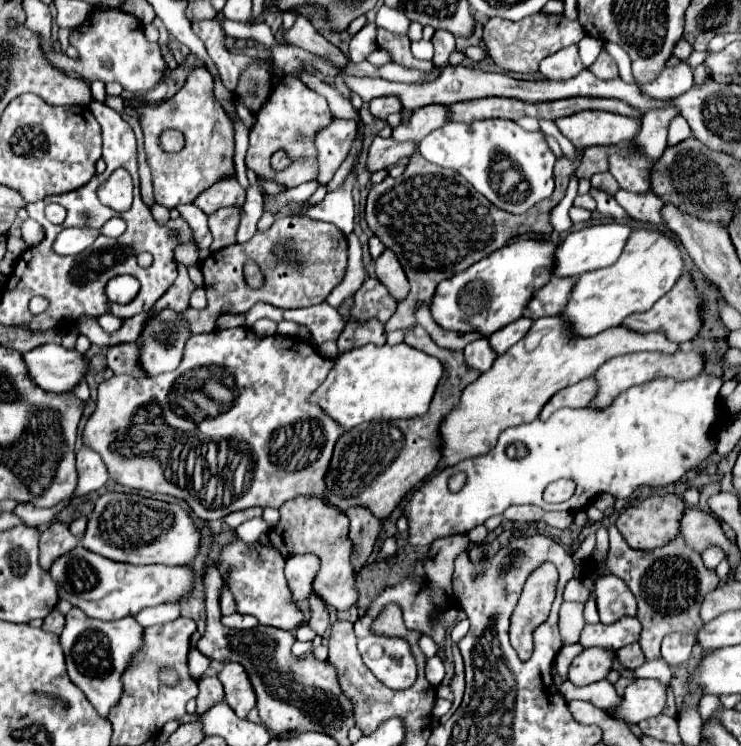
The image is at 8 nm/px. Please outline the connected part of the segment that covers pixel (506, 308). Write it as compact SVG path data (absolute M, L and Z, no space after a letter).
M517 239L499 251L493 251L487 259L467 267L459 275L439 283L435 297L431 301L433 319L449 331L477 331L481 335L491 335L507 323L523 315L527 299L549 283L551 275L551 255L559 247L551 239Z

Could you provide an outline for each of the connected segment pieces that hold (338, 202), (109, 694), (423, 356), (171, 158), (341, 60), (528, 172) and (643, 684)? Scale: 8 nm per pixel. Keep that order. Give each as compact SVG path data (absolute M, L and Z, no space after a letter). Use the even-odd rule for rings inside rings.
M351 171L347 175L347 179L343 181L343 185L335 191L331 191L319 205L311 207L307 211L307 215L311 219L319 219L319 221L329 221L335 227L339 227L339 231L343 231L345 235L349 235L353 231L353 185L355 185L357 177L355 171Z
M73 607L67 613L67 623L61 633L61 647L65 653L69 679L85 693L89 703L103 719L107 719L111 707L119 703L123 695L123 681L121 681L123 671L127 669L127 663L131 663L135 651L139 651L141 645L143 645L143 627L135 623L135 617L119 621L101 621L83 615L83 611L79 611L77 607Z
M407 343L381 347L363 345L343 353L335 361L335 367L311 401L345 429L375 419L411 419L427 413L441 377L443 363Z
M205 65L191 67L185 85L171 99L133 107L145 131L145 153L153 171L155 201L159 205L173 209L177 205L193 203L199 193L211 187L211 183L219 183L223 175L235 175L233 123L223 113L223 107L213 95L213 77L209 75ZM167 129L177 129L185 137L185 147L171 155L167 155L163 147L159 147L159 135Z
M293 11L293 13L297 15L297 19L295 19L295 25L285 31L285 39L291 45L297 45L297 47L313 53L315 57L321 57L321 59L333 63L335 67L343 69L349 63L347 57L333 43L329 43L323 35L319 35L301 13L297 13L297 11Z
M481 119L475 123L447 123L431 131L419 143L421 155L439 165L461 173L493 205L509 213L525 213L537 201L547 199L555 188L553 169L556 156L547 147L543 133L529 133L515 121Z
M635 679L625 689L623 703L609 713L631 723L639 723L643 719L655 717L665 707L667 689L669 687L663 685L659 679Z

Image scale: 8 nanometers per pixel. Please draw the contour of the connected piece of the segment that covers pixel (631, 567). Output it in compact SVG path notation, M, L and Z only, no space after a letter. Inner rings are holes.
M615 525L608 528L609 550L606 566L609 573L621 577L627 587L633 591L637 599L637 619L643 625L639 645L647 659L659 657L659 645L665 635L679 631L679 633L697 633L701 629L699 607L703 597L719 585L715 571L707 571L703 567L701 555L689 549L683 539L675 539L669 545L647 552L631 549L623 535Z

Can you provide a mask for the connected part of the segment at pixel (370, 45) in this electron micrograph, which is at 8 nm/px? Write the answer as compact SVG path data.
M367 23L353 39L349 45L349 59L353 63L361 63L367 59L367 55L371 55L371 51L377 49L375 43L375 23Z

